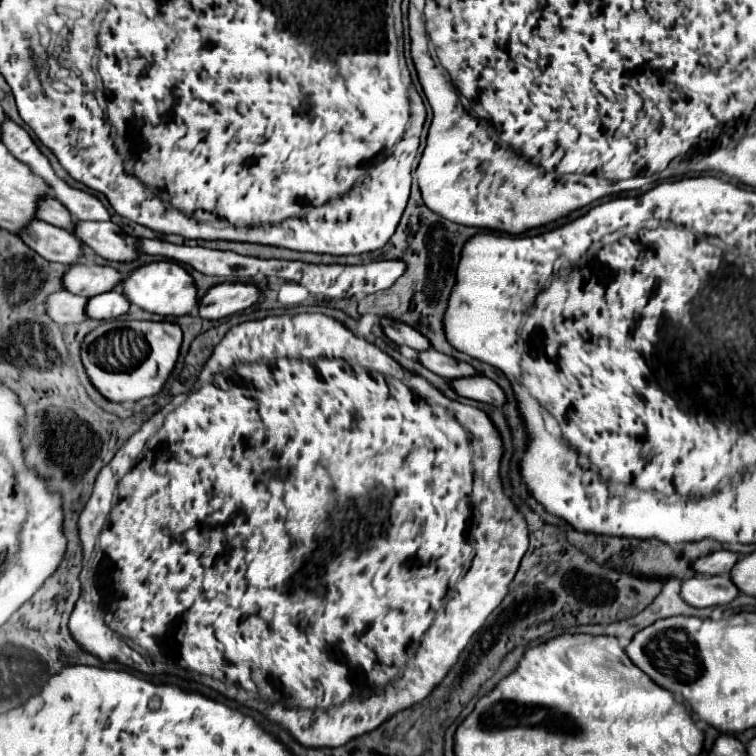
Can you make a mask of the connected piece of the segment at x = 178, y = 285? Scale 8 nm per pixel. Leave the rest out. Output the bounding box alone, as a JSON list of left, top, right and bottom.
[122,262,198,316]

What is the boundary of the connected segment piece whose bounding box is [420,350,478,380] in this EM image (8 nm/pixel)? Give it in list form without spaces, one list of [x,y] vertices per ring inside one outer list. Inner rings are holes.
[[[426,350],[420,354],[420,362],[432,370],[434,374],[440,374],[448,380],[458,380],[458,378],[470,378],[476,376],[478,372],[468,364],[468,362],[460,362],[452,356],[446,356],[438,350]]]

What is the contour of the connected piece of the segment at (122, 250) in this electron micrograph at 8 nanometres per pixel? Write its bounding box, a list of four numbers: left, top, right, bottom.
[72,222,138,260]

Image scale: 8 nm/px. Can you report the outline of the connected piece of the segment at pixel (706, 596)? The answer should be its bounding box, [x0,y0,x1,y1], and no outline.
[682,574,738,608]

